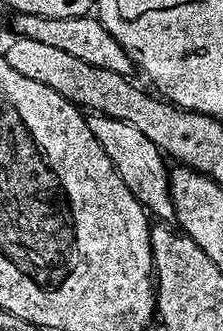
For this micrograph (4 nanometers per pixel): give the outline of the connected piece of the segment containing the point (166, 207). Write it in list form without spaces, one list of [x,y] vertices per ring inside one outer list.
[[[95,112],[89,113],[87,120],[90,132],[94,132],[94,140],[102,144],[106,156],[110,156],[110,164],[114,164],[118,176],[122,176],[126,188],[130,188],[132,195],[144,205],[145,211],[156,220],[175,219],[174,204],[171,202],[170,166],[164,151],[157,148],[150,136],[126,120]]]

